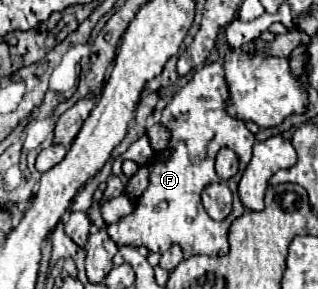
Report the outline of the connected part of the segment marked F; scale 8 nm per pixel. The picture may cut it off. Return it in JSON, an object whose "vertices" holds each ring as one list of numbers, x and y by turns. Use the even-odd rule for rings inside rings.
{"vertices":[[219,62,207,64,201,70,197,70,193,74,193,78,173,96,171,102,167,102,167,106,161,112,161,120,159,124,163,128,169,130,171,138,169,138,169,158,161,158,159,152,147,162,147,170,149,170,149,186,147,190,141,194,141,198,137,198,135,202,135,210,129,216,123,216,119,222,109,224,107,232,111,236,111,240,117,246,147,246,151,252,165,252,171,244,179,244,181,250,185,252,185,256,193,256,193,254,207,254,207,256,225,256,229,252,229,228,231,222,239,216,245,214,245,206,239,198,237,192,237,184,239,178,243,176,243,170,247,168,247,162,251,160,251,150,255,146,255,136,245,128,245,122,227,116,227,112,223,110,223,102,227,100,227,84,223,78,223,66],[231,140,245,140,245,156,239,156,239,174,235,174,231,180,227,180,225,184,231,188,233,192,233,212,229,218,225,218,223,222,215,222,209,218,209,214,205,212,203,204,201,204,201,192,205,190,205,186,209,186,211,182,223,182,219,180,217,172,215,172,215,156,221,148,229,146]]}

